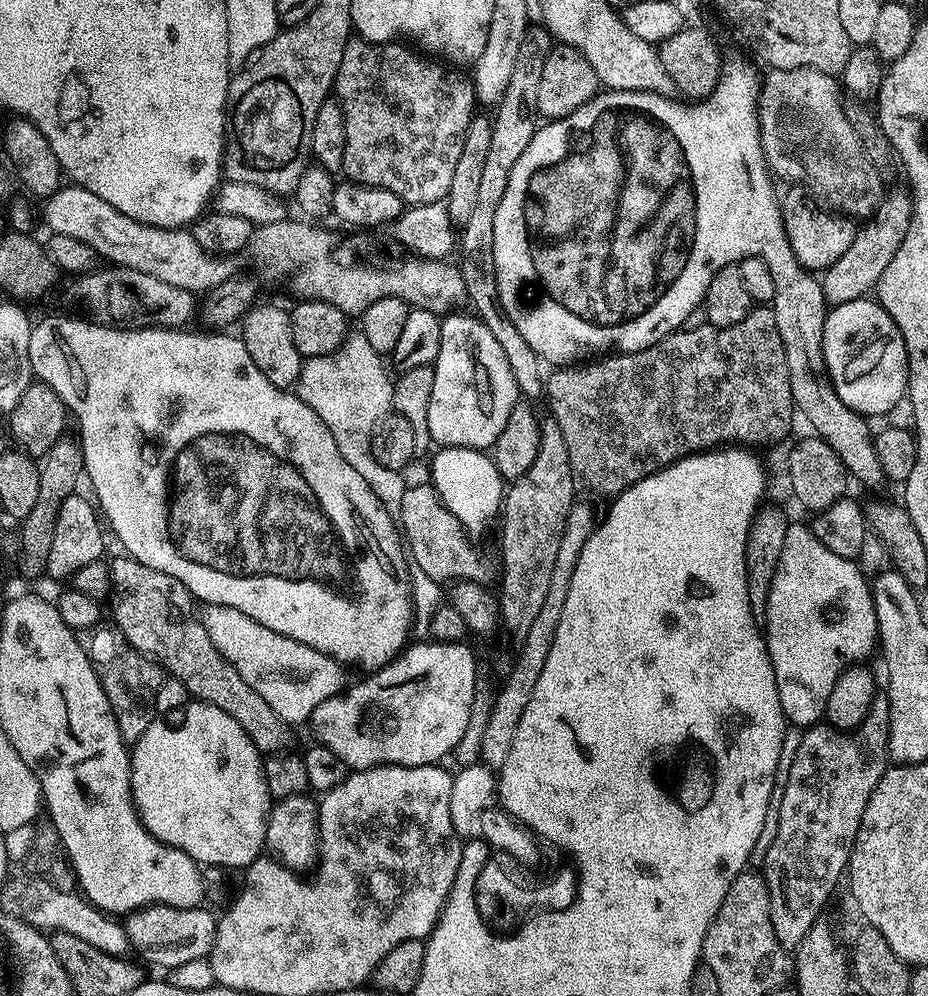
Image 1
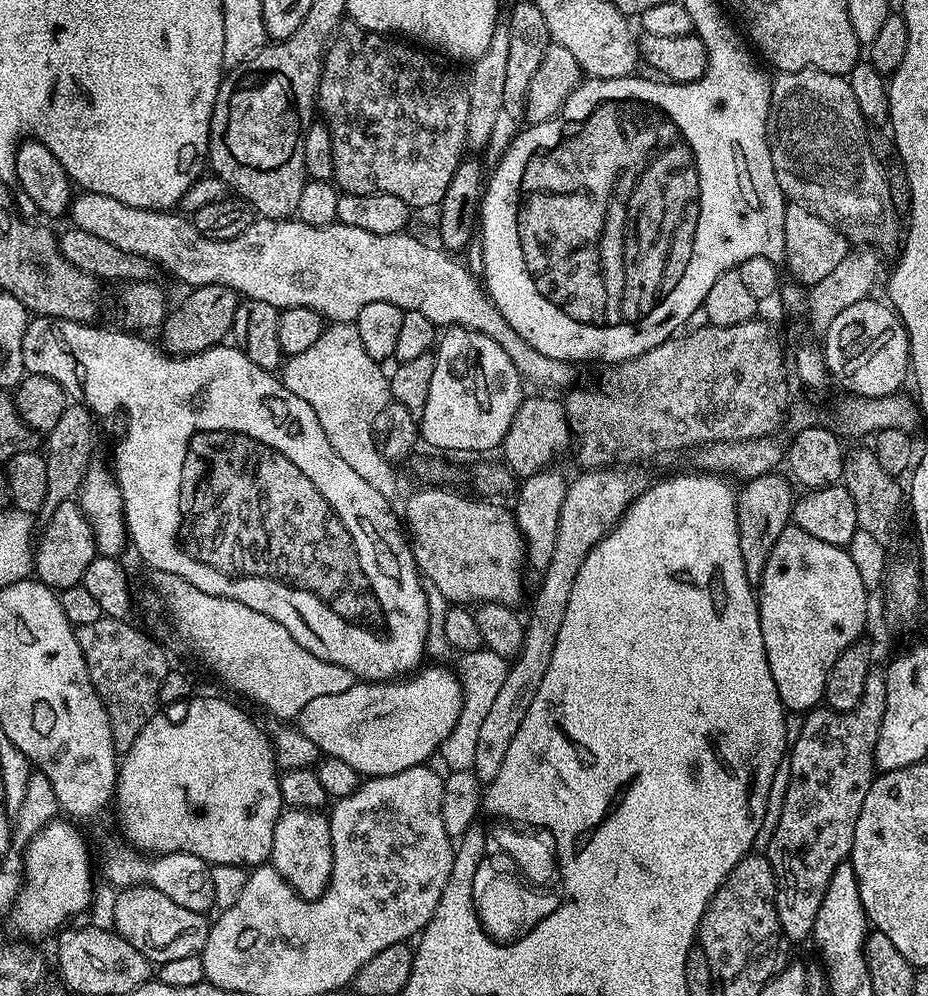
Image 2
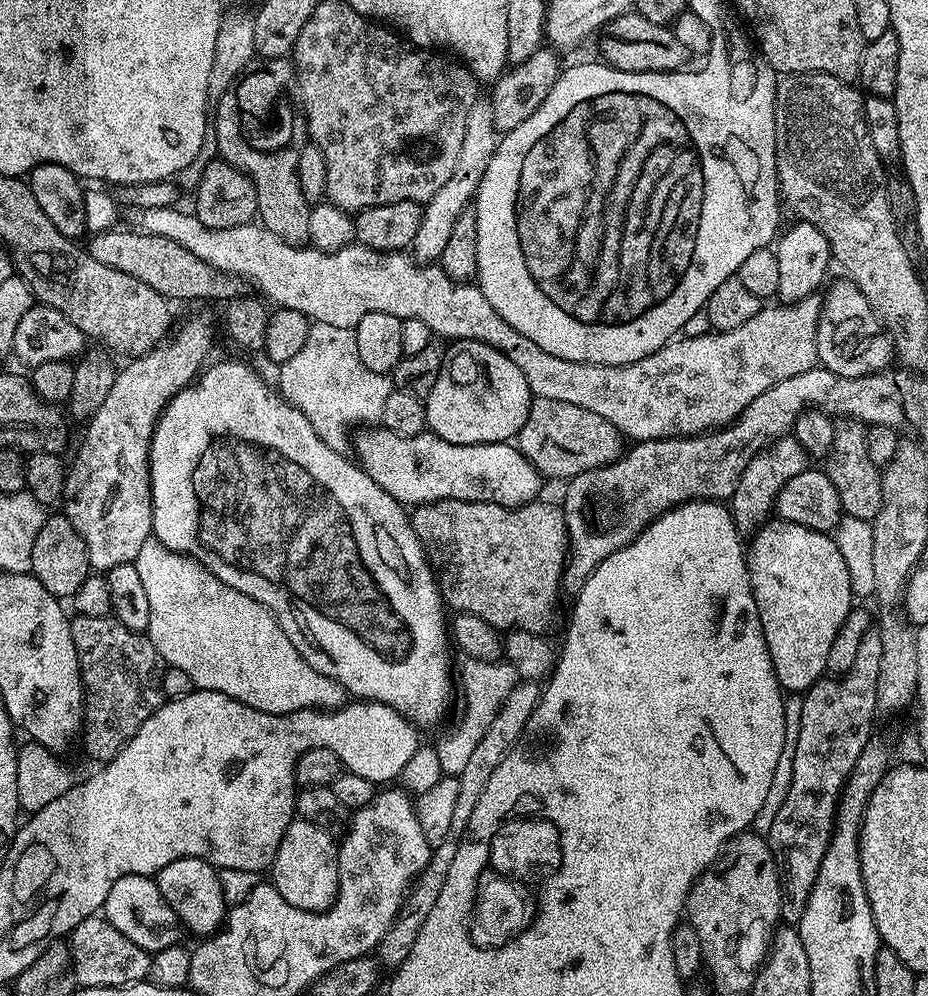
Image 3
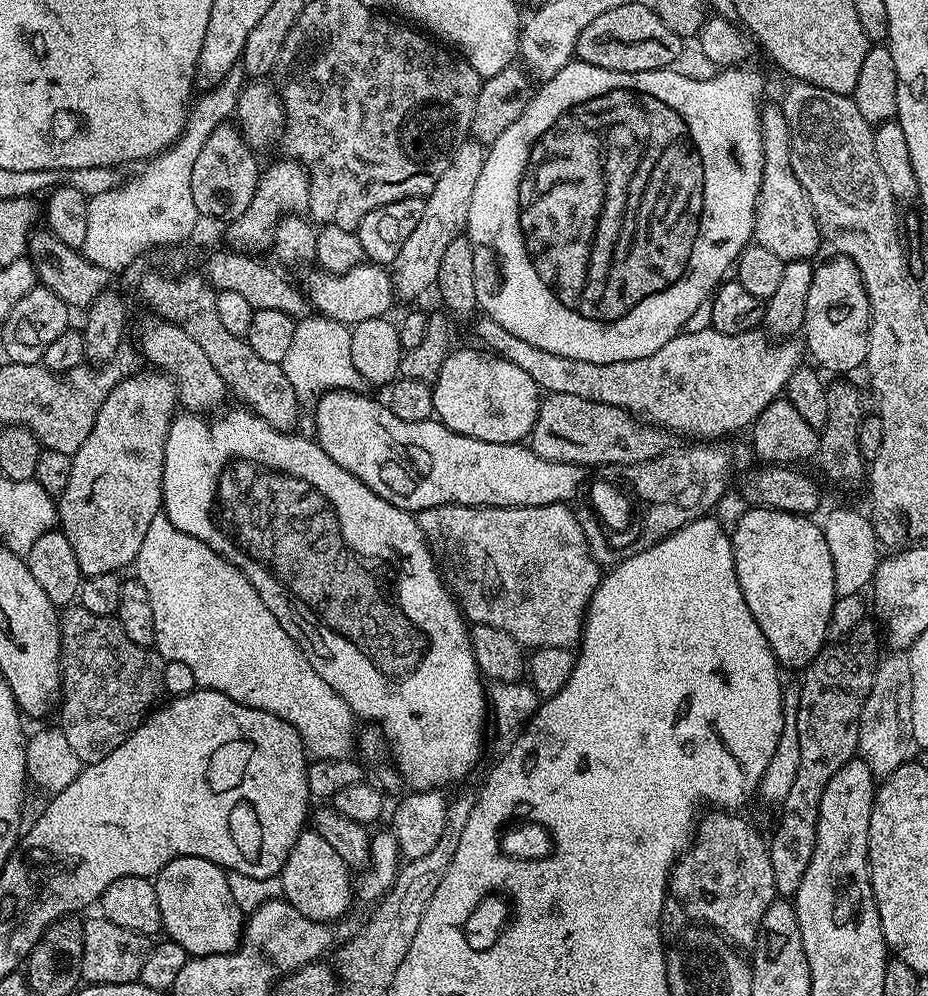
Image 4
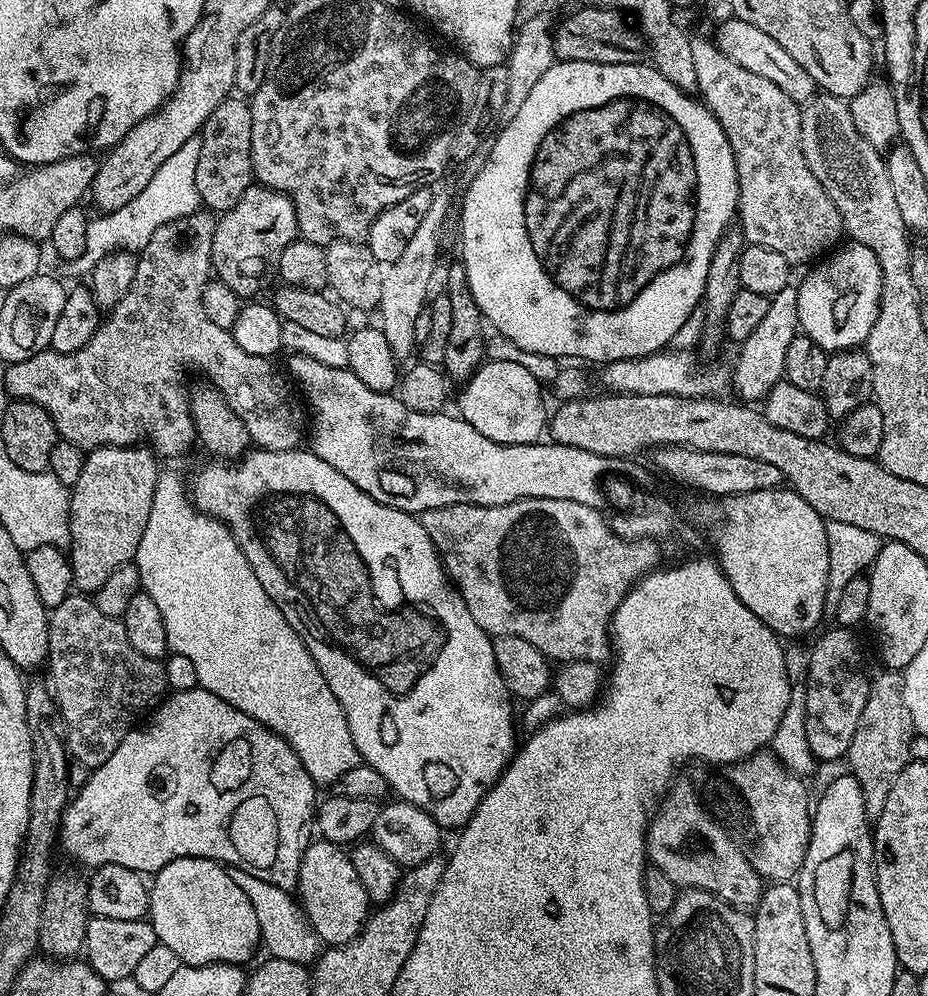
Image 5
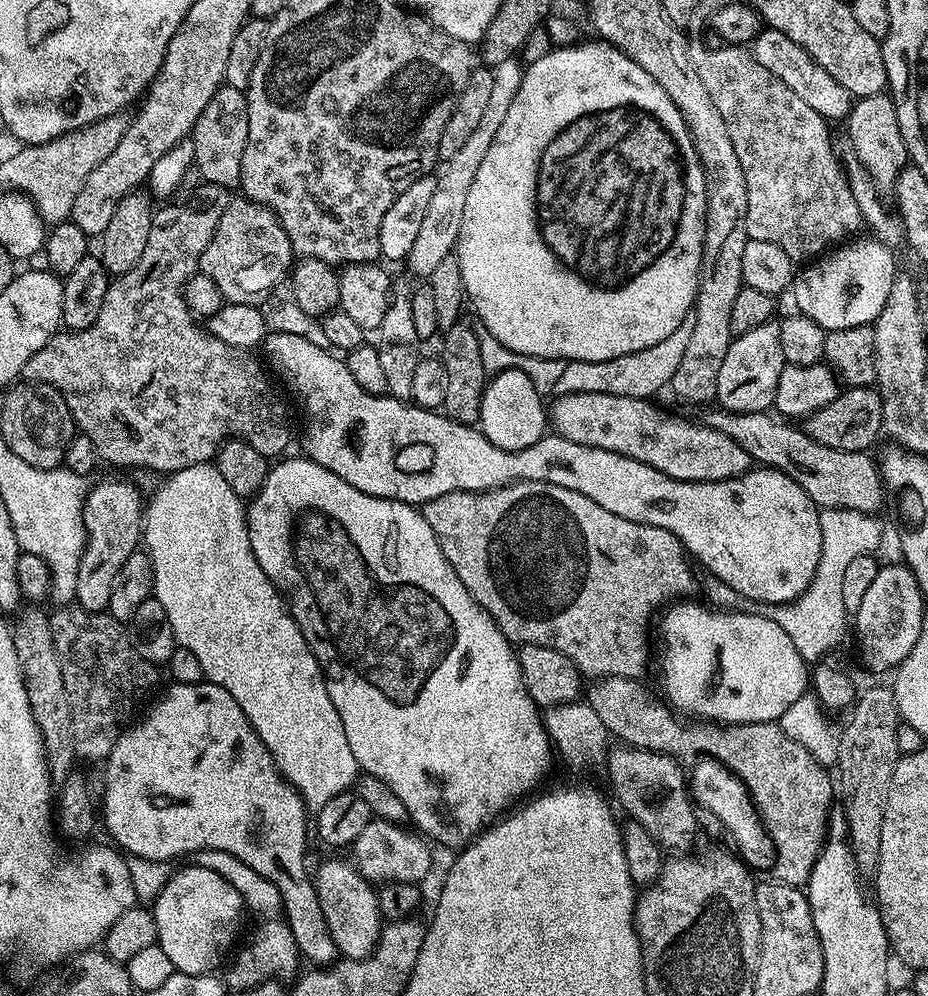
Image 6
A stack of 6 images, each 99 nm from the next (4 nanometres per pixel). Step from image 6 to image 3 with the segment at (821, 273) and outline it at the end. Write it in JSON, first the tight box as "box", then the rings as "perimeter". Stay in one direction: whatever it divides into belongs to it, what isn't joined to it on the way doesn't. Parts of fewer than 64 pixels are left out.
{"box":[816,282,894,378],"perimeter":[[[851,282],[836,284],[825,295],[822,300],[820,310],[820,322],[816,327],[816,337],[818,338],[819,363],[825,368],[829,368],[834,374],[842,374],[846,378],[858,378],[859,376],[871,376],[874,372],[883,372],[889,367],[888,364],[894,360],[894,345],[892,337],[888,335],[883,324],[880,323],[879,316],[866,302],[862,290]]]}

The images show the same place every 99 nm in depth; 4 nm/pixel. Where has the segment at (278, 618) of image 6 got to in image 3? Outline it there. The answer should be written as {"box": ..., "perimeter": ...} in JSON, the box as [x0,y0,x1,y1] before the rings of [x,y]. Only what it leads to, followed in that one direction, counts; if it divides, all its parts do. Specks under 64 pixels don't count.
{"box":[135,536,344,716],"perimeter":[[[153,536],[142,546],[135,566],[150,601],[150,626],[146,633],[148,641],[154,650],[158,650],[161,661],[167,667],[190,674],[197,689],[214,690],[246,706],[254,706],[254,710],[279,716],[303,708],[335,710],[344,707],[344,687],[334,682],[334,678],[326,678],[326,674],[318,674],[318,670],[308,665],[306,658],[298,654],[294,642],[286,638],[280,624],[272,617],[272,612],[266,610],[266,606],[214,578],[191,556],[183,556],[181,552],[171,552],[162,547]]]}

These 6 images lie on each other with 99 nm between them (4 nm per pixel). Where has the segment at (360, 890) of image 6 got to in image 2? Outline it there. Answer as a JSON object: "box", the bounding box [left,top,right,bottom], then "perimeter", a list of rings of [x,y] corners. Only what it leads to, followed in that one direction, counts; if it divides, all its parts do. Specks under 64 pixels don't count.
{"box":[270,808,332,900],"perimeter":[[[288,808],[281,811],[274,826],[270,864],[299,896],[317,900],[328,888],[332,877],[332,847],[327,815],[310,808]]]}

